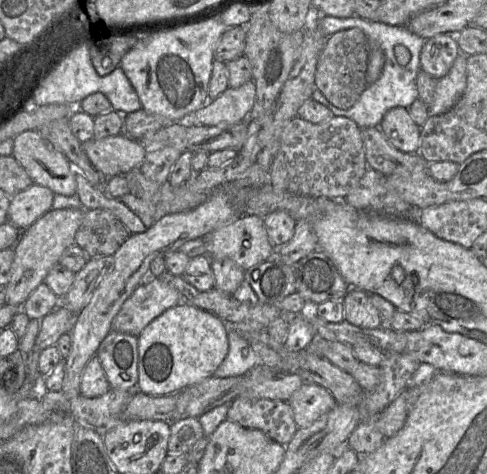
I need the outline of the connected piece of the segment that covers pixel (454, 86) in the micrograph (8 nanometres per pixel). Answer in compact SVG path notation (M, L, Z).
M460 53L449 72L436 80L434 99L428 105L430 115L450 110L462 97L467 85L467 55Z

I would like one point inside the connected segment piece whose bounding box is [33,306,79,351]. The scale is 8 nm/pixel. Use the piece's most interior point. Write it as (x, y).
(61, 320)

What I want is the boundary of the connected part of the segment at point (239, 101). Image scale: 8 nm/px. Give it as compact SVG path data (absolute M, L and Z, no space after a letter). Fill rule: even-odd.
M253 81L239 88L228 87L217 99L208 101L201 109L190 113L182 120L194 126L234 125L246 122L256 97Z

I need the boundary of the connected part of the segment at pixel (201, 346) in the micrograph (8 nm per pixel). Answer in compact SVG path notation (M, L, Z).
M187 302L167 309L138 336L136 390L150 396L166 396L212 377L228 353L229 330L229 325L218 316Z

